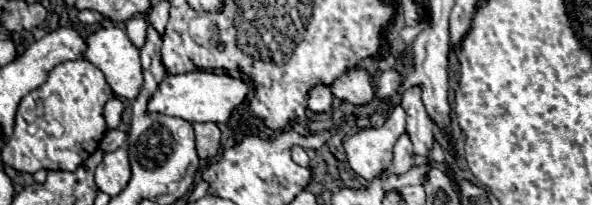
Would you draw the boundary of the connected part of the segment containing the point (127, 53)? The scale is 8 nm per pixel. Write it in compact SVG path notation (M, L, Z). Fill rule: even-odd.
M108 24L108 26L92 32L86 38L84 58L90 60L98 70L102 70L102 74L106 76L106 82L112 86L116 96L126 98L126 100L134 100L140 94L140 88L144 84L142 68L140 68L140 52L130 42L130 38L126 36L126 32L122 28L118 28L114 24Z

